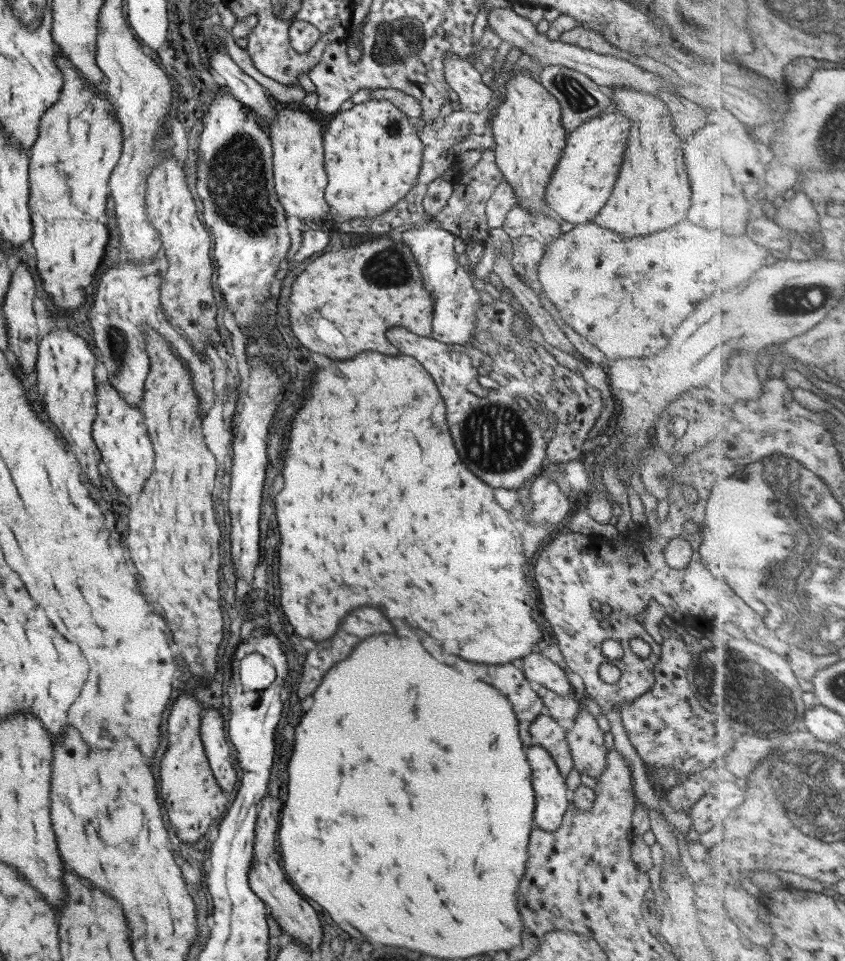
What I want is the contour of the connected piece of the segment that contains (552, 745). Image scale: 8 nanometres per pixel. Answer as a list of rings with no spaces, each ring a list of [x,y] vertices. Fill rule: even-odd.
[[[542,711],[532,720],[529,733],[534,744],[544,747],[554,759],[559,771],[566,777],[573,768],[572,757],[566,740],[567,730],[555,718]]]

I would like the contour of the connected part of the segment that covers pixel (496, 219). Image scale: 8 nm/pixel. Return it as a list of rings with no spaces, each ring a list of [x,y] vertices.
[[[503,178],[494,192],[486,202],[486,222],[491,229],[497,229],[503,226],[503,222],[508,216],[508,212],[519,204],[519,198],[512,186],[508,185]]]

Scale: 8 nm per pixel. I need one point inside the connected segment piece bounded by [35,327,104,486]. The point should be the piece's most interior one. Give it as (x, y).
(65, 366)

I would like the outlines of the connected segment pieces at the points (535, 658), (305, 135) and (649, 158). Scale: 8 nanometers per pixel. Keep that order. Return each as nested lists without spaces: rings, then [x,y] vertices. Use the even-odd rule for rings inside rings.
[[[528,653],[522,660],[525,677],[535,686],[542,686],[562,696],[571,696],[573,687],[564,669],[540,653]]]
[[[304,107],[280,108],[277,117],[267,129],[273,149],[273,179],[275,194],[283,206],[285,216],[295,216],[302,224],[318,226],[327,214],[332,214],[324,198],[327,185],[325,152],[320,125],[314,121]]]
[[[611,88],[616,113],[631,120],[628,146],[606,206],[593,221],[625,237],[646,237],[652,232],[668,230],[680,222],[690,208],[690,180],[684,172],[680,138],[672,136],[674,126],[668,106],[657,96],[642,94],[632,88]]]

